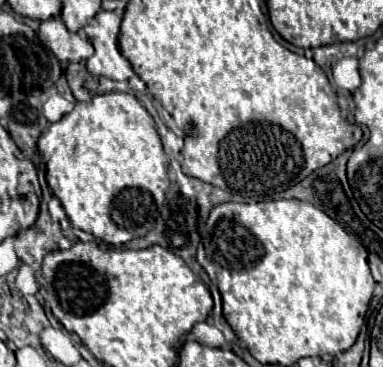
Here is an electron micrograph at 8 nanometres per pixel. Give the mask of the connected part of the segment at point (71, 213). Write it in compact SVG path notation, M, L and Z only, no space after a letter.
M105 93L89 101L79 101L61 121L51 123L37 141L37 148L46 166L46 180L61 201L73 227L95 235L97 239L121 247L135 237L147 235L155 227L159 203L165 201L169 187L167 157L153 117L131 93Z

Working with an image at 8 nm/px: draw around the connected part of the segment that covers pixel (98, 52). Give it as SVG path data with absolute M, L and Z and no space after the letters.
M99 11L83 29L95 47L95 55L87 61L91 75L127 81L135 71L121 55L118 45L121 17L113 11Z

